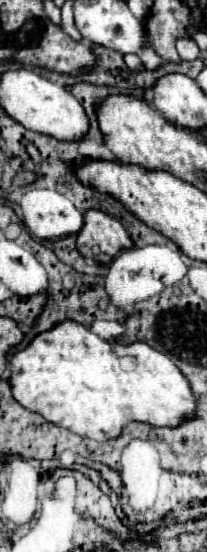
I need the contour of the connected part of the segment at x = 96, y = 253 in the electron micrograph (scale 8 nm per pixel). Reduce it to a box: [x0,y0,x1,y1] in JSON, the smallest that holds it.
[77,209,133,265]

